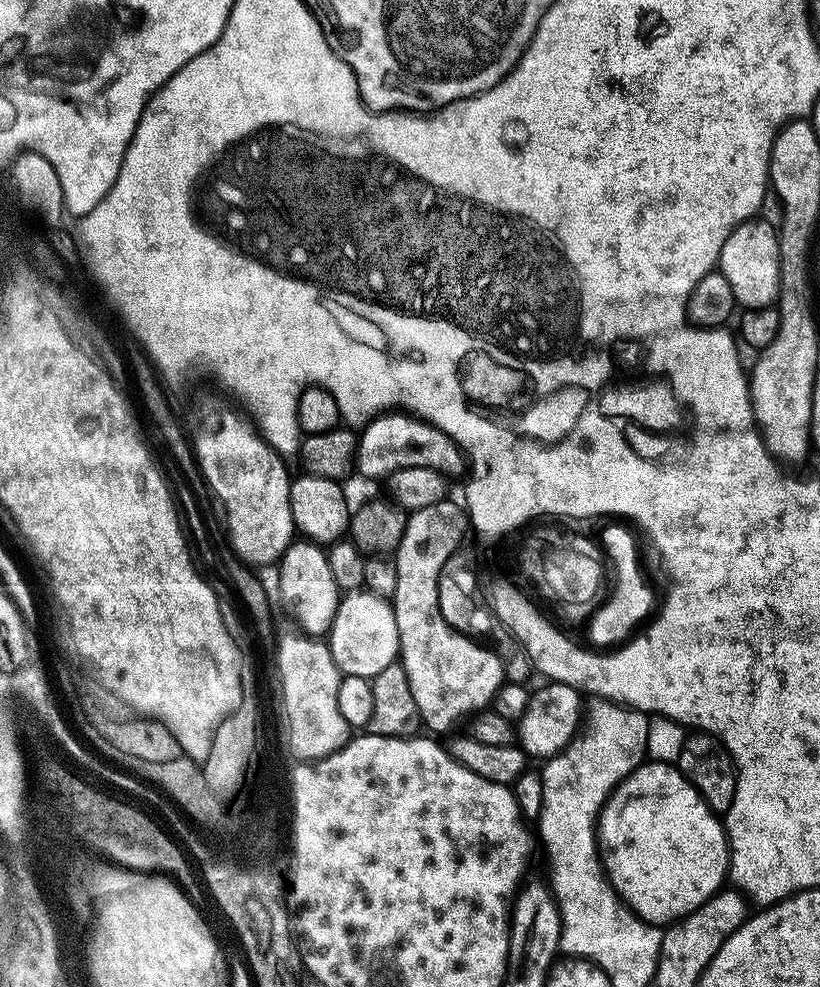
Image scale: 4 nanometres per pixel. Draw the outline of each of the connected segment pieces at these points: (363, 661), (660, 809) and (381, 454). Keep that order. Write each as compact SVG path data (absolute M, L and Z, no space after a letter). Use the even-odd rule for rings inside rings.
M367 590L347 593L340 601L326 643L344 676L357 675L371 681L372 677L382 674L386 666L397 663L400 655L396 614L391 603Z
M645 762L640 767L635 768L632 773L624 779L621 784L612 791L608 801L604 803L604 809L600 812L598 821L598 851L600 853L600 863L604 866L604 874L612 884L616 895L624 901L624 905L631 912L636 913L640 919L648 924L657 926L671 926L677 920L684 919L694 910L698 910L698 906L702 906L721 891L723 880L728 876L728 838L724 834L724 826L721 817L708 807L708 803L700 797L698 790L694 785L683 776L679 767L671 764L661 764L653 762Z
M381 414L363 425L359 433L355 467L372 480L379 476L386 478L400 468L429 468L445 478L451 478L463 472L465 475L466 456L446 433L433 424L418 420L411 414Z

